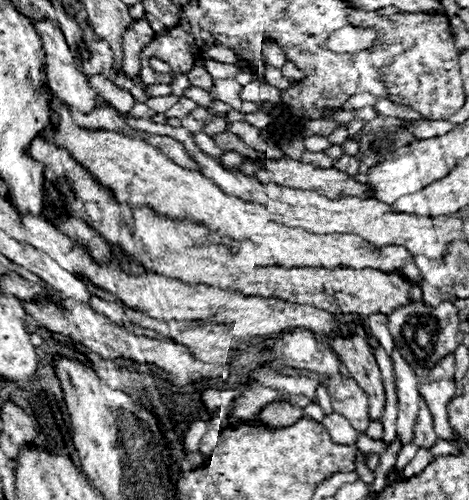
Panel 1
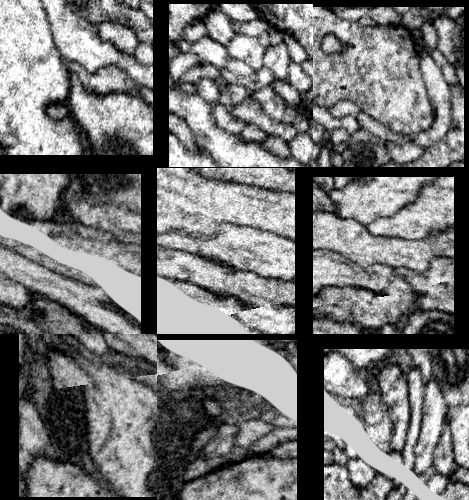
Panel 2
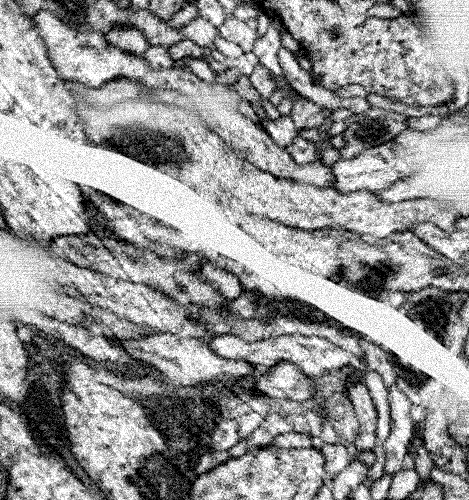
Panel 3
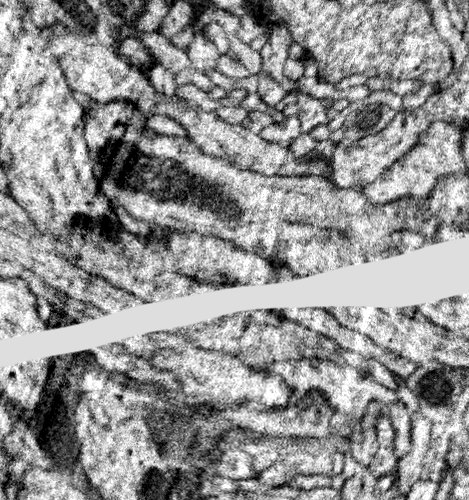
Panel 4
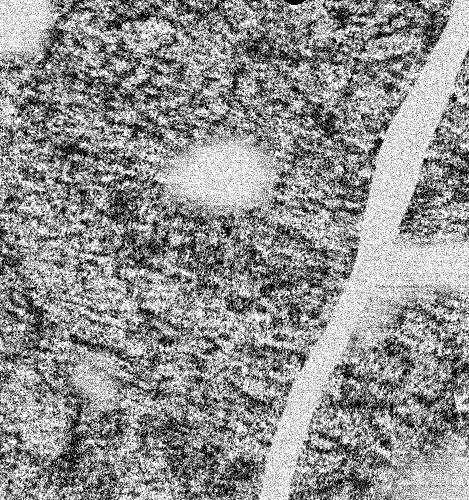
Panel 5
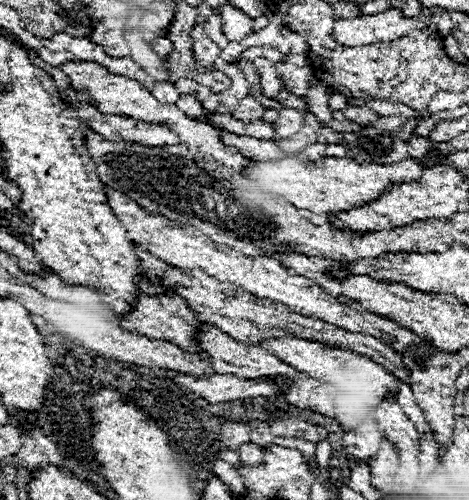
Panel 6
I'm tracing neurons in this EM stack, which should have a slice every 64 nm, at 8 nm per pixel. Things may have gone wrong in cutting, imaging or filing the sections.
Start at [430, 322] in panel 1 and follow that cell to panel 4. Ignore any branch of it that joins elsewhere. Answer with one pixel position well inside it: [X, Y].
[445, 389]

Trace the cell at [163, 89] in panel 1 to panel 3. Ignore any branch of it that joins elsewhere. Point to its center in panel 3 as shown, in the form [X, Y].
[202, 33]

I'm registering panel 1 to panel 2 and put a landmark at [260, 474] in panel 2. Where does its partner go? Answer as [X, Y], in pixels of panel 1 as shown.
[253, 443]

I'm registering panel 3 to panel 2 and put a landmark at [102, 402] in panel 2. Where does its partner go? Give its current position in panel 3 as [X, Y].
[76, 400]

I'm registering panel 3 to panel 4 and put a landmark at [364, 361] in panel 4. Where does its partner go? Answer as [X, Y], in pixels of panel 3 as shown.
[334, 333]

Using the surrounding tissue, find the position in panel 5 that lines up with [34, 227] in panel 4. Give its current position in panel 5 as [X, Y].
[40, 310]

